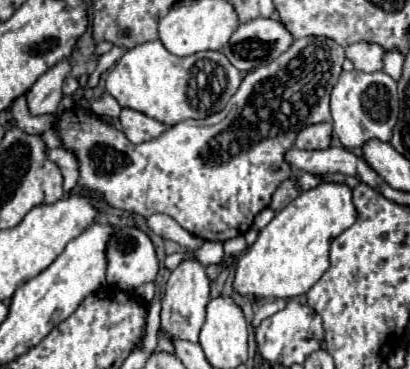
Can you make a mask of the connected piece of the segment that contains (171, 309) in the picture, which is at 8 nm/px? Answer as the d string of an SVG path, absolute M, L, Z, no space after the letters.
M182 262L166 284L162 298L162 332L168 338L194 338L198 340L200 328L206 320L206 304L210 302L210 278L200 262Z

